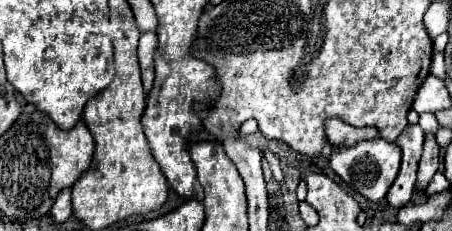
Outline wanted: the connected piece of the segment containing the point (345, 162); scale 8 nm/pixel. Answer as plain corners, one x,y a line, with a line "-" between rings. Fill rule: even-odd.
372,138
372,140
362,140
356,146
350,148
332,148
332,156
330,156
330,168
358,194
366,196
370,202
378,202
386,196
388,188
392,186
392,182
398,176
400,170
400,158
402,152
398,148
398,144
390,144
382,138

